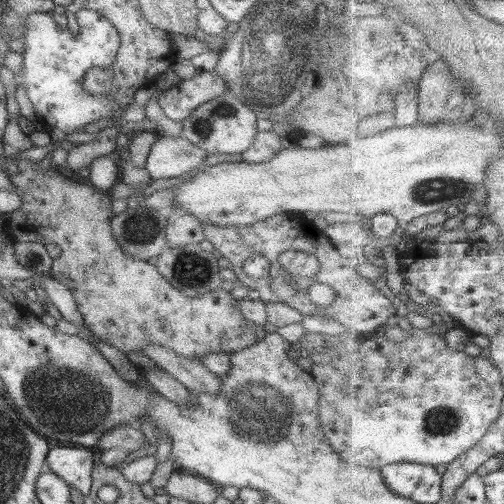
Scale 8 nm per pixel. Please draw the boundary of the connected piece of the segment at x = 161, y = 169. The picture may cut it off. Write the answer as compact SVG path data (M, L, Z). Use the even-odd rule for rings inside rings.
M159 132L156 142L152 144L144 167L152 179L183 177L191 170L202 168L207 156L208 152L204 148L192 144L186 138L182 138L181 135L172 137Z

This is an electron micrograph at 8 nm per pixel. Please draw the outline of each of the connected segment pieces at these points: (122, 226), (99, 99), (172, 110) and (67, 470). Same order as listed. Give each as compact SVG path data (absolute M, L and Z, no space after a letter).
M147 204L128 207L112 218L112 233L125 254L148 260L166 250L168 218L166 211Z
M84 8L76 12L79 33L74 36L68 30L58 27L52 19L53 13L34 12L24 16L26 18L26 29L23 37L24 45L24 69L15 74L14 80L18 86L24 86L31 100L38 122L48 128L58 128L67 134L82 132L86 124L92 124L100 118L110 118L120 110L120 105L114 101L114 97L106 95L94 95L84 89L82 82L84 74L94 67L110 68L116 62L116 56L121 45L121 39L116 27L106 17L98 14L95 10Z
M197 72L188 80L181 79L177 86L163 90L158 104L164 114L175 122L182 122L198 106L229 92L226 81L216 72Z
M55 446L50 449L46 463L62 480L88 495L92 486L94 452L88 447Z

